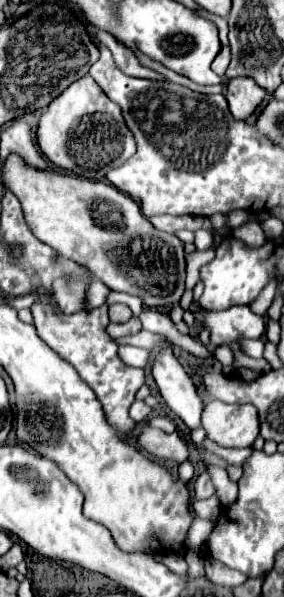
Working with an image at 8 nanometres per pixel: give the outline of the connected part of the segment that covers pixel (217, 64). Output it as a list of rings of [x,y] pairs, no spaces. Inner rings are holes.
[[[224,46],[224,48],[220,50],[220,54],[214,58],[214,62],[212,62],[212,70],[214,70],[218,76],[224,76],[228,64],[230,64],[230,48]]]

